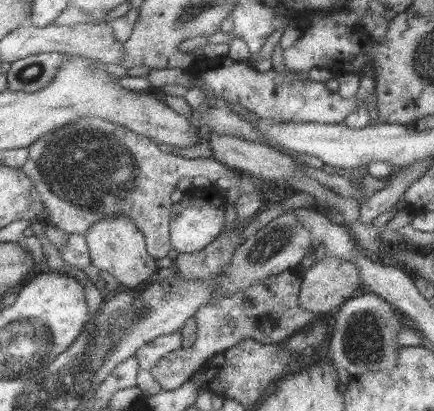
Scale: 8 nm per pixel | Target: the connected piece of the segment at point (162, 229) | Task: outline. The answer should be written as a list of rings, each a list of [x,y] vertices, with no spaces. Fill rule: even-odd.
[[[91,115],[75,119],[31,143],[22,169],[41,195],[50,224],[68,234],[85,236],[95,223],[125,215],[147,238],[150,257],[158,260],[173,249],[169,234],[173,207],[170,196],[177,189],[178,180],[202,175],[215,183],[221,177],[242,173],[212,157],[186,159],[163,152],[159,146],[145,135]]]

